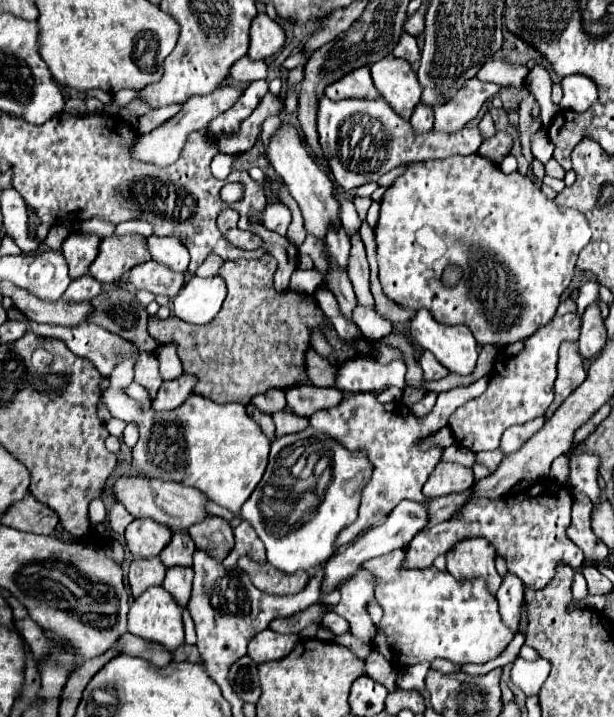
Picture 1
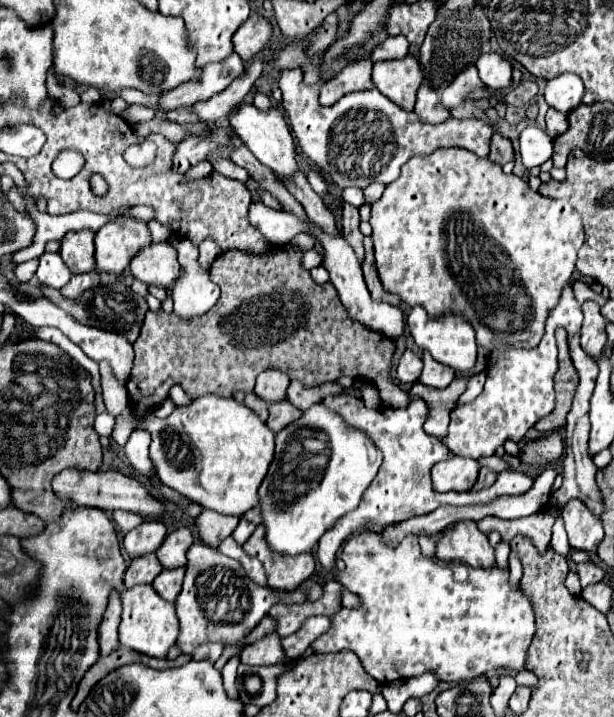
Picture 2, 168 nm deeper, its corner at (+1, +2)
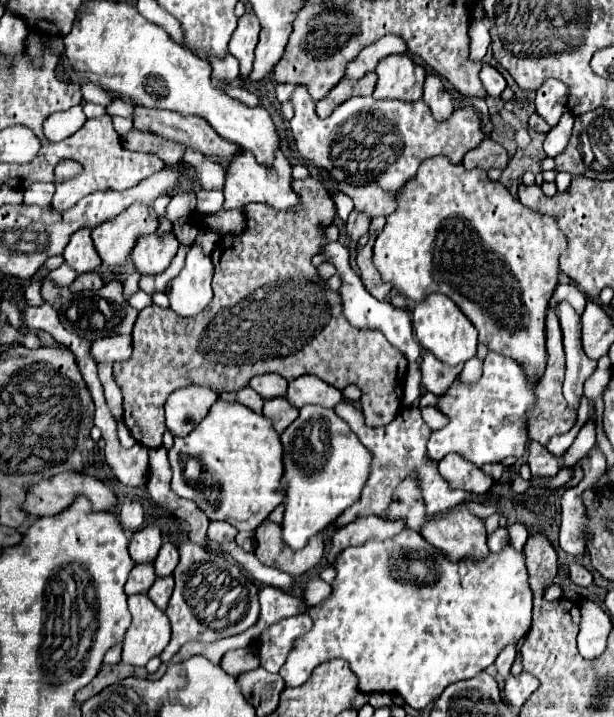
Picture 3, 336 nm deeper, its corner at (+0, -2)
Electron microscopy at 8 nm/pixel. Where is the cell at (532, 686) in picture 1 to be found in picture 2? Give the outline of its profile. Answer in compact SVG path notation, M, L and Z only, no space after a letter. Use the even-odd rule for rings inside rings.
M363 532L363 534L357 534L353 538L349 538L343 546L343 552L341 552L341 558L343 562L347 564L347 568L343 572L337 574L337 580L351 592L359 594L361 600L363 600L363 608L343 608L339 614L331 616L331 628L329 632L325 632L321 638L317 638L313 642L313 650L315 652L341 652L341 650L353 650L363 668L377 680L381 682L381 676L383 680L397 680L397 678L413 678L413 676L419 676L427 670L435 672L439 676L439 680L443 682L459 682L459 680L475 680L477 676L485 674L485 672L491 672L495 668L507 668L511 672L523 672L525 670L525 658L527 658L527 650L529 650L529 642L535 634L535 622L533 622L533 610L531 610L531 604L529 604L529 598L521 592L521 590L513 590L511 584L509 584L509 574L501 568L489 568L489 570L483 570L483 568L471 568L467 564L461 564L461 562L443 562L439 558L425 558L419 550L419 544L417 544L417 538L415 536L407 536L397 548L389 548L381 542L381 536L377 532Z

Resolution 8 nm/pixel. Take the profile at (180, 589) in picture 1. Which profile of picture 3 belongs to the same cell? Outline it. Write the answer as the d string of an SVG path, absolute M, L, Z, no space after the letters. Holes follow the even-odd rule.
M172 576L156 578L156 582L154 582L152 588L148 590L148 598L150 598L160 610L166 610L168 600L170 600L170 596L172 596L172 590L174 590L174 578L172 578Z

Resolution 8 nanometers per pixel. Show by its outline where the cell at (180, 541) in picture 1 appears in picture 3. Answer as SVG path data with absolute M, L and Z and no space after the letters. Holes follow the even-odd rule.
M162 544L160 552L158 552L158 558L154 560L154 570L156 570L156 576L170 576L172 570L176 568L178 564L178 550L174 544Z

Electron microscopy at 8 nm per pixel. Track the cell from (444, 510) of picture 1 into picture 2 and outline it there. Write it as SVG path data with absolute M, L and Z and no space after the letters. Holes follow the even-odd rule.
M481 468L481 474L479 474L479 478L477 478L477 482L475 482L475 486L471 490L487 488L487 486L491 486L495 482L495 478L497 478L497 472L493 472L489 468Z

